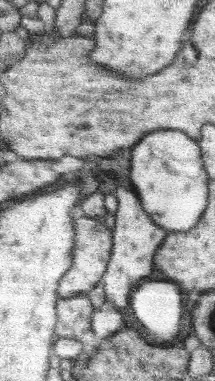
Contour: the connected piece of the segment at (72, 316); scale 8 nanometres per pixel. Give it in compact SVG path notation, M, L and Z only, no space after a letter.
M87 293L64 299L59 303L59 324L55 327L55 335L76 338L86 345L87 351L92 351L98 345L91 329L93 309Z

